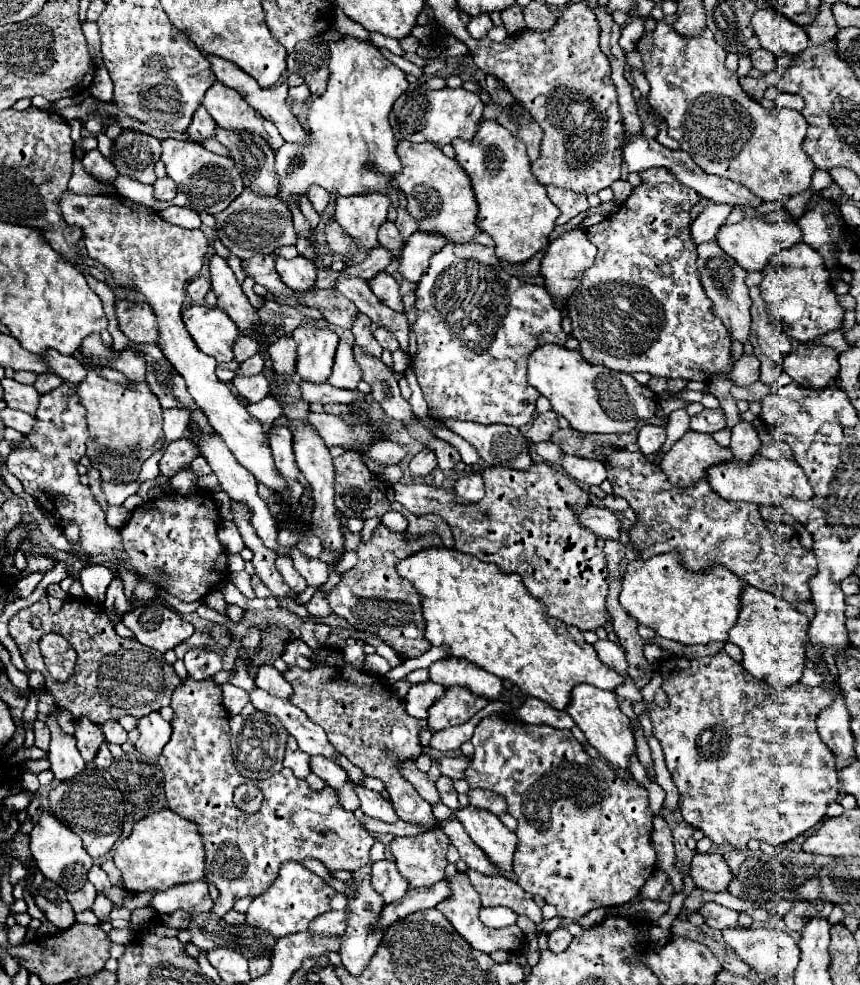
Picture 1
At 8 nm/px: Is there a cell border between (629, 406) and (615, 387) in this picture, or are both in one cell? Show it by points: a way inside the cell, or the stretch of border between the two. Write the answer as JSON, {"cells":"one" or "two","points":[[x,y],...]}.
{"cells":"one","points":[[623,397]]}

